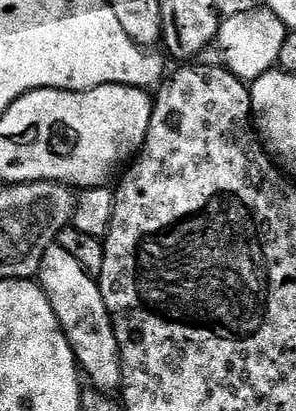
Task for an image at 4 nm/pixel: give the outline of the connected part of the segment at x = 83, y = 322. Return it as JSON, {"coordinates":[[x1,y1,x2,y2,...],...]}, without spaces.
{"coordinates":[[55,246,48,251,44,261,39,265,38,283,47,293,49,302,57,314,63,327,67,341,75,355,75,363,79,365,82,375,91,379,96,393,115,394,124,387,125,373,123,359,119,353,119,343,115,333,115,323,105,304,105,298,99,289,96,277,88,274,77,262,77,258,69,255,69,250]]}

